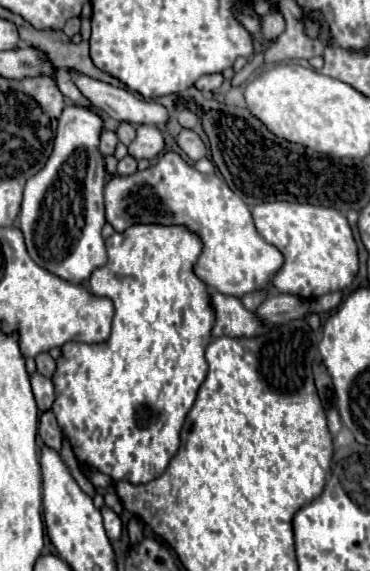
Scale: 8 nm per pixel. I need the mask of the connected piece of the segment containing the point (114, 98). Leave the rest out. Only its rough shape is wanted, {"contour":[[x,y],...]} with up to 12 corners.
{"contour":[[76,76],[96,108],[118,122],[160,126],[170,120],[162,104],[124,88]]}

